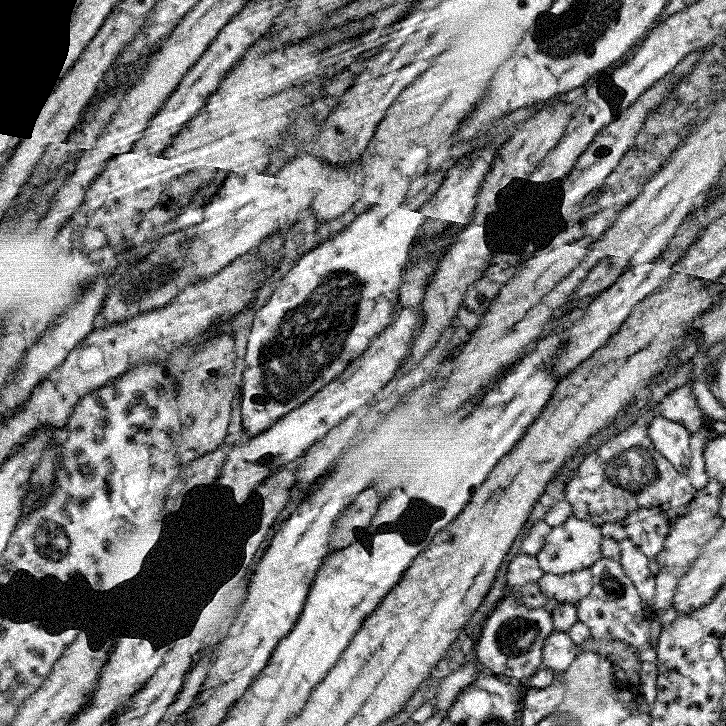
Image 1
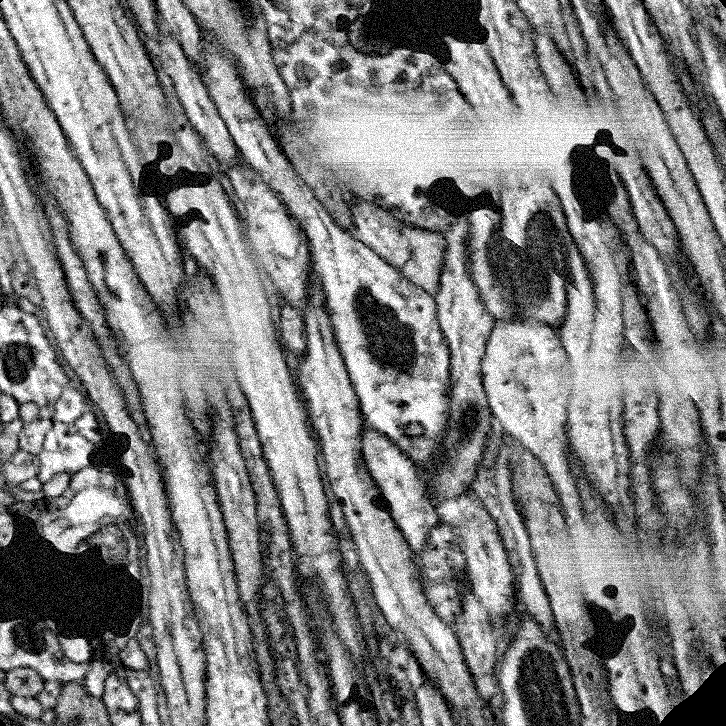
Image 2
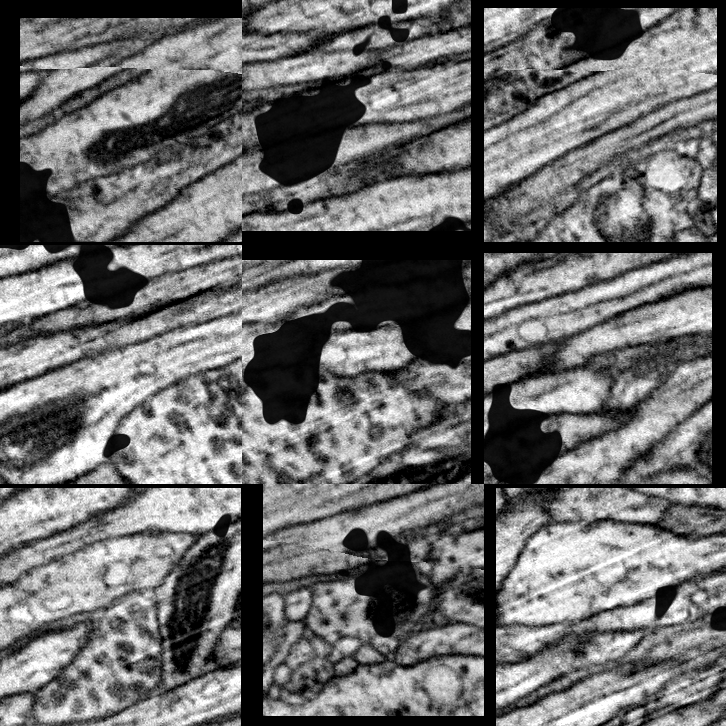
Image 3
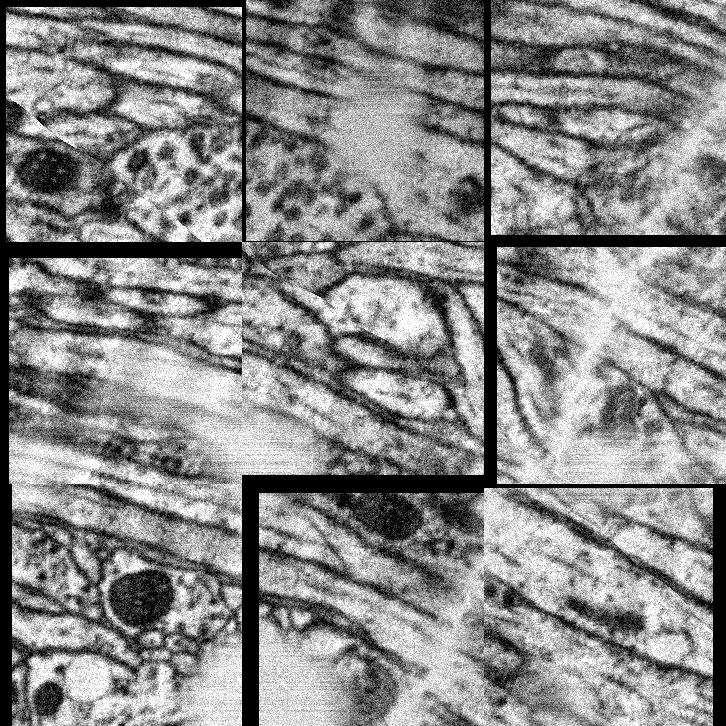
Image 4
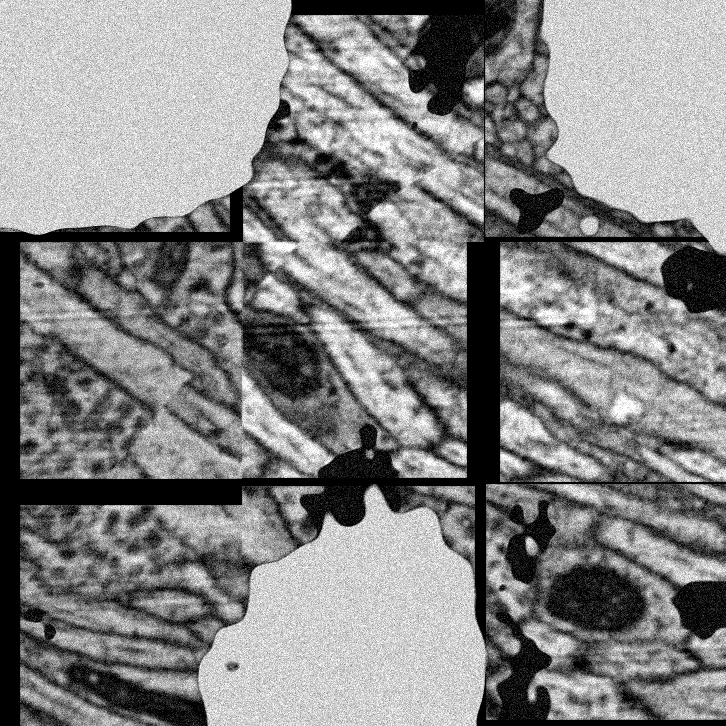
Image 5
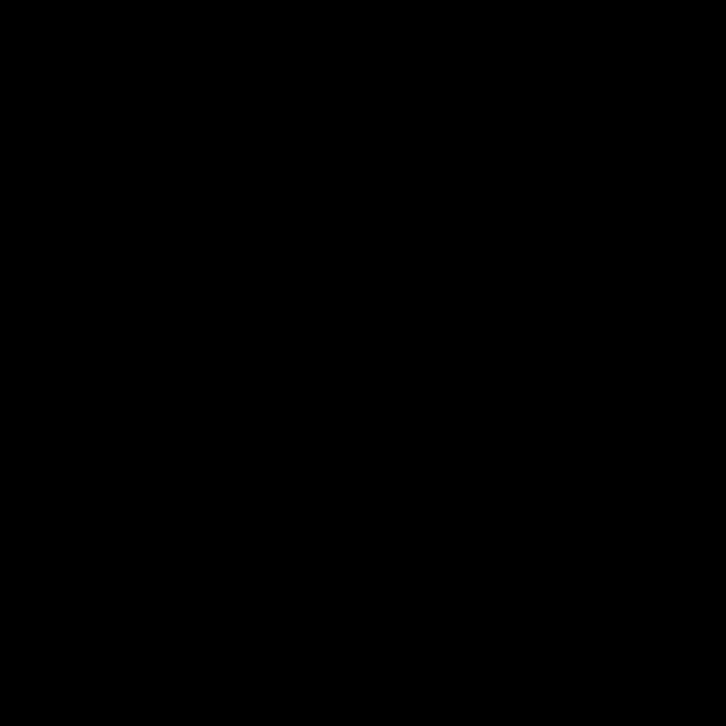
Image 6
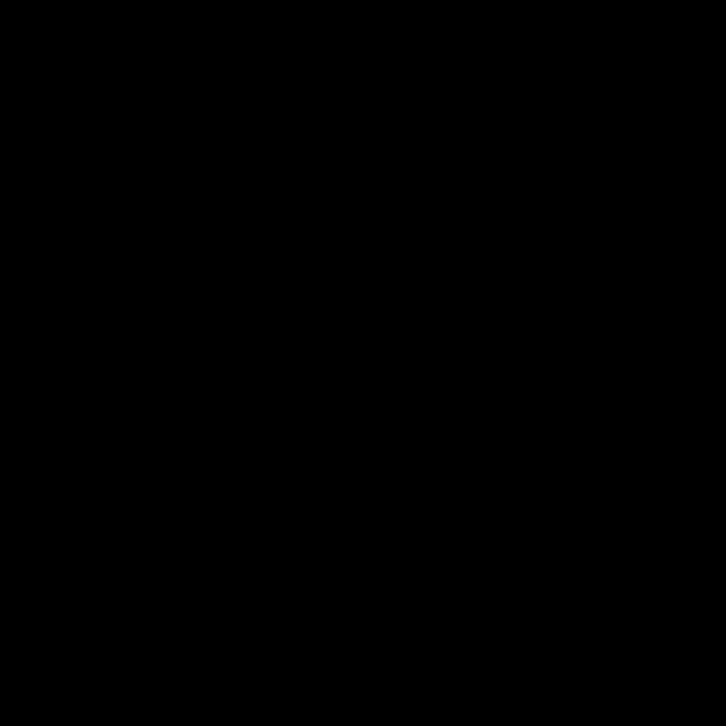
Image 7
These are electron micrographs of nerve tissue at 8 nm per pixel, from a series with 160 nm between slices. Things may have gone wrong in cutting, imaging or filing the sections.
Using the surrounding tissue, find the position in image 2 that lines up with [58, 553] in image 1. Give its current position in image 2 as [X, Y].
[357, 33]

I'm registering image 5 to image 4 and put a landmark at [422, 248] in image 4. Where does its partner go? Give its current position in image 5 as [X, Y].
[263, 466]

